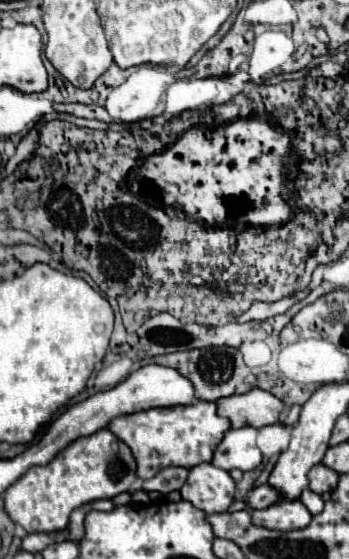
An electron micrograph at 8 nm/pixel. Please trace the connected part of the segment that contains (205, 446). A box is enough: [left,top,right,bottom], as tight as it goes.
[109,401,231,479]

